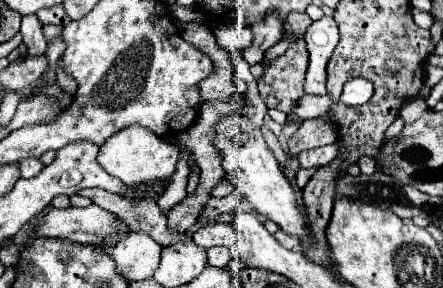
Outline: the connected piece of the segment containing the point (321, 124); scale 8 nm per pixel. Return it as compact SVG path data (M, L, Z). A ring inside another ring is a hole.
M326 117L306 119L298 127L298 131L290 137L288 153L298 155L302 151L322 147L328 143L336 143L336 141L338 141L338 133L336 133L336 127L332 125L332 121L328 121Z

